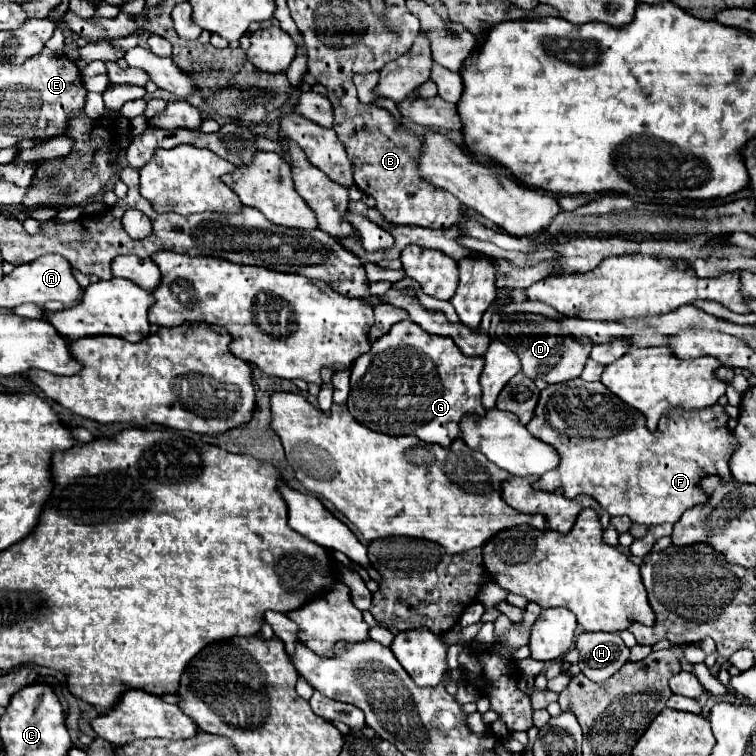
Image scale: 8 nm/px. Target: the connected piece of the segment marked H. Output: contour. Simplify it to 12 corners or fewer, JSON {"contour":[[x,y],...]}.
{"contour":[[580,633],[580,669],[606,681],[628,661],[618,633]]}

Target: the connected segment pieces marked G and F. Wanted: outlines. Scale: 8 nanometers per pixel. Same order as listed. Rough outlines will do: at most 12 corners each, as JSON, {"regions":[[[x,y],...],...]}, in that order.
{"regions":[[[412,321],[360,355],[348,411],[448,447],[482,417],[482,357]],[[602,383],[540,393],[530,433],[560,453],[536,489],[640,525],[732,479],[720,405],[648,431]]]}

